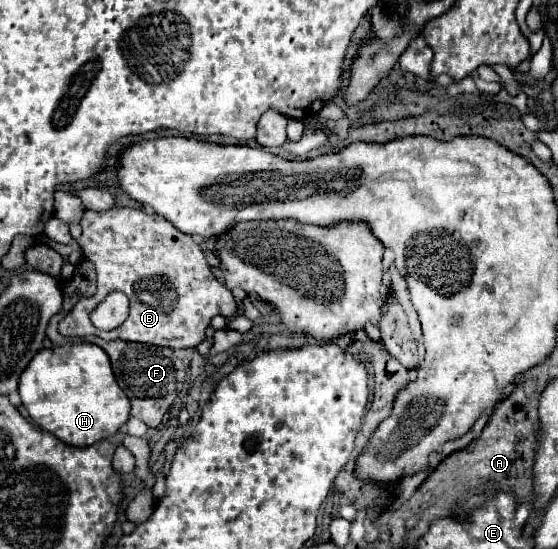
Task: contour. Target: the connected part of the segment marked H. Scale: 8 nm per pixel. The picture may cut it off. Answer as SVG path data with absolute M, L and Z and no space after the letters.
M90 342L41 349L19 379L23 407L33 421L67 445L87 447L119 431L129 419L129 399L113 377L107 353Z

